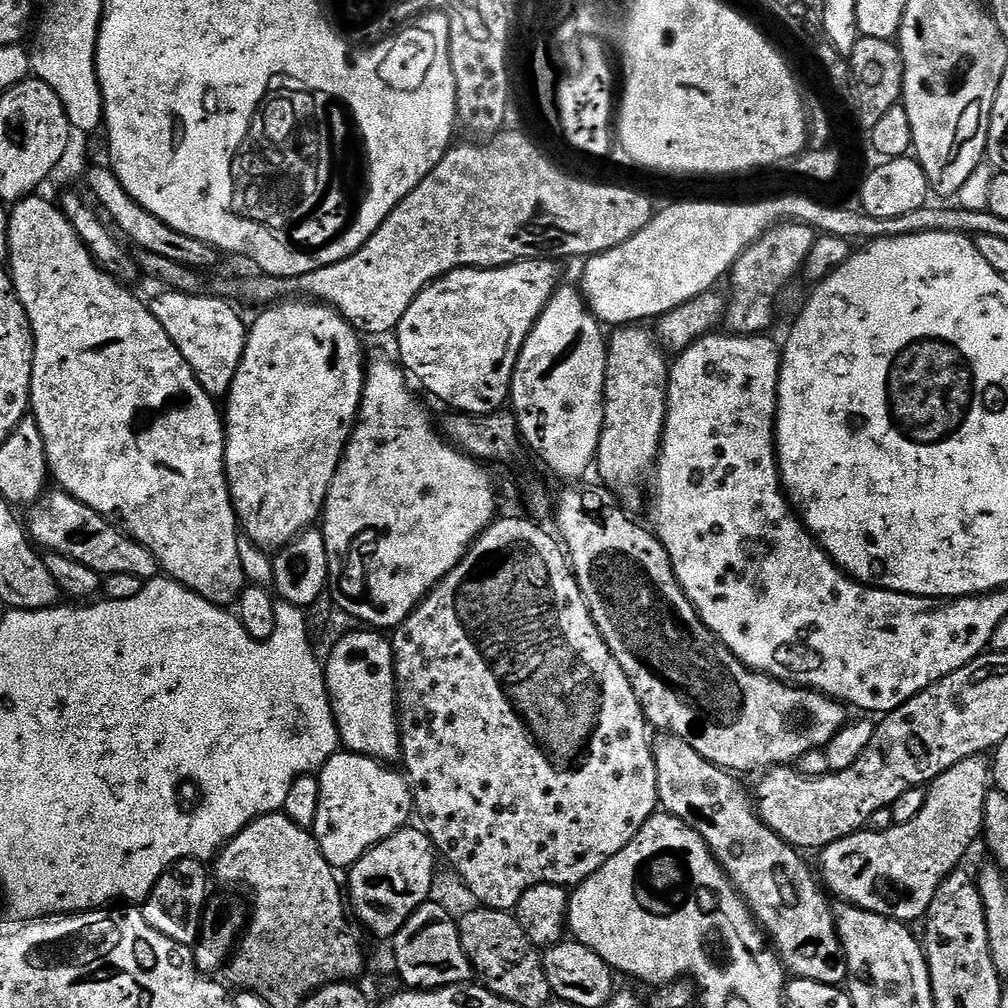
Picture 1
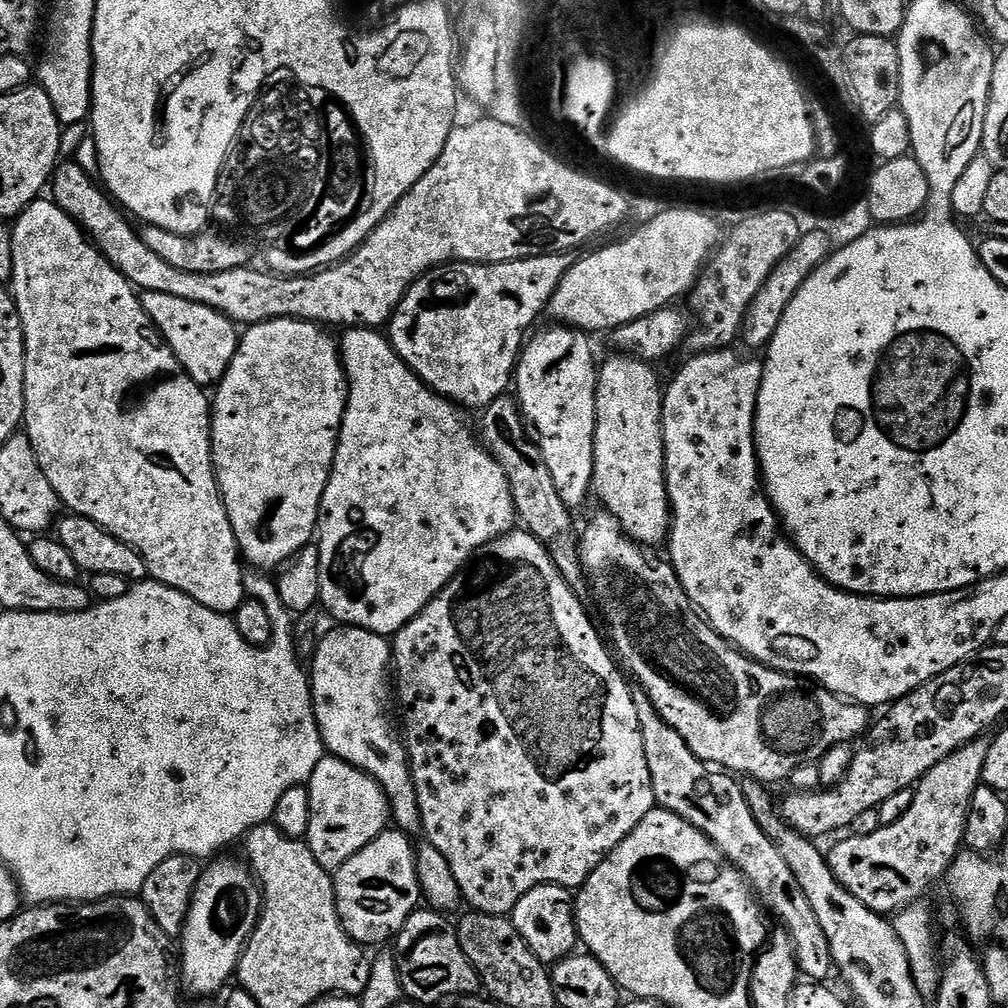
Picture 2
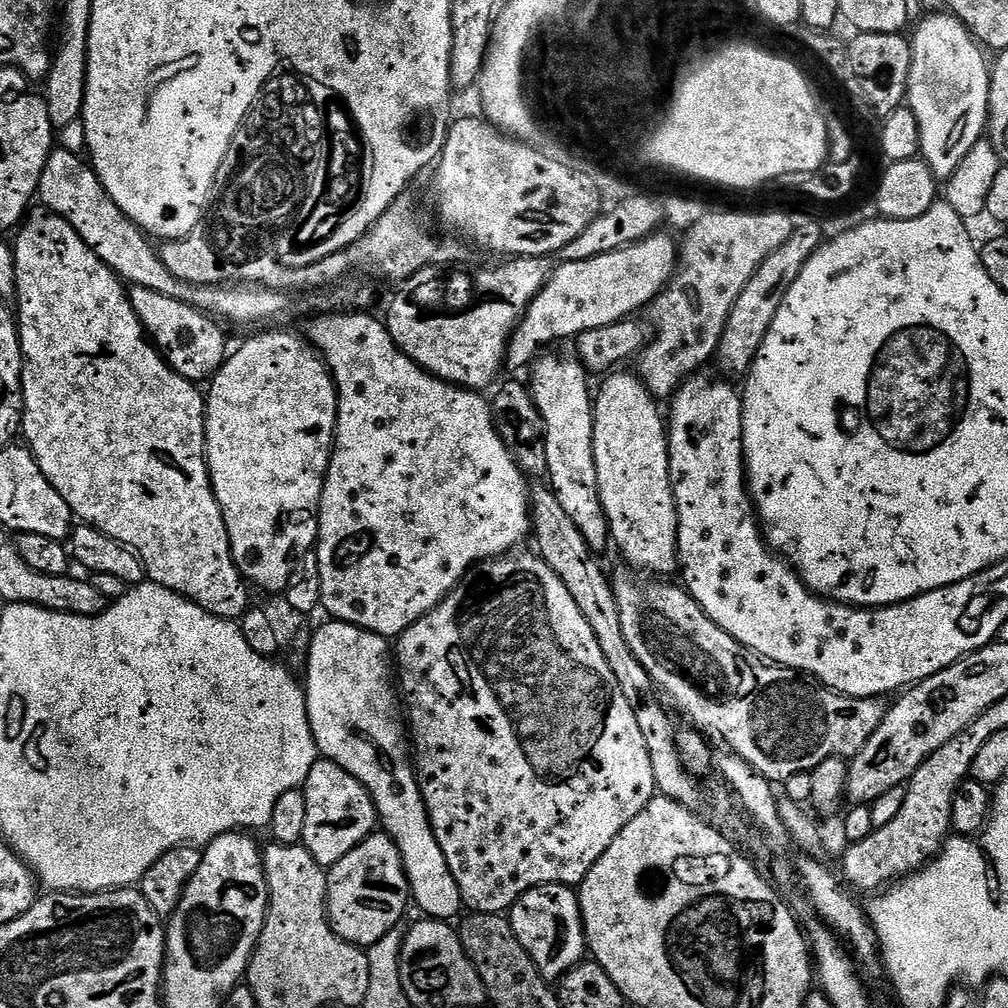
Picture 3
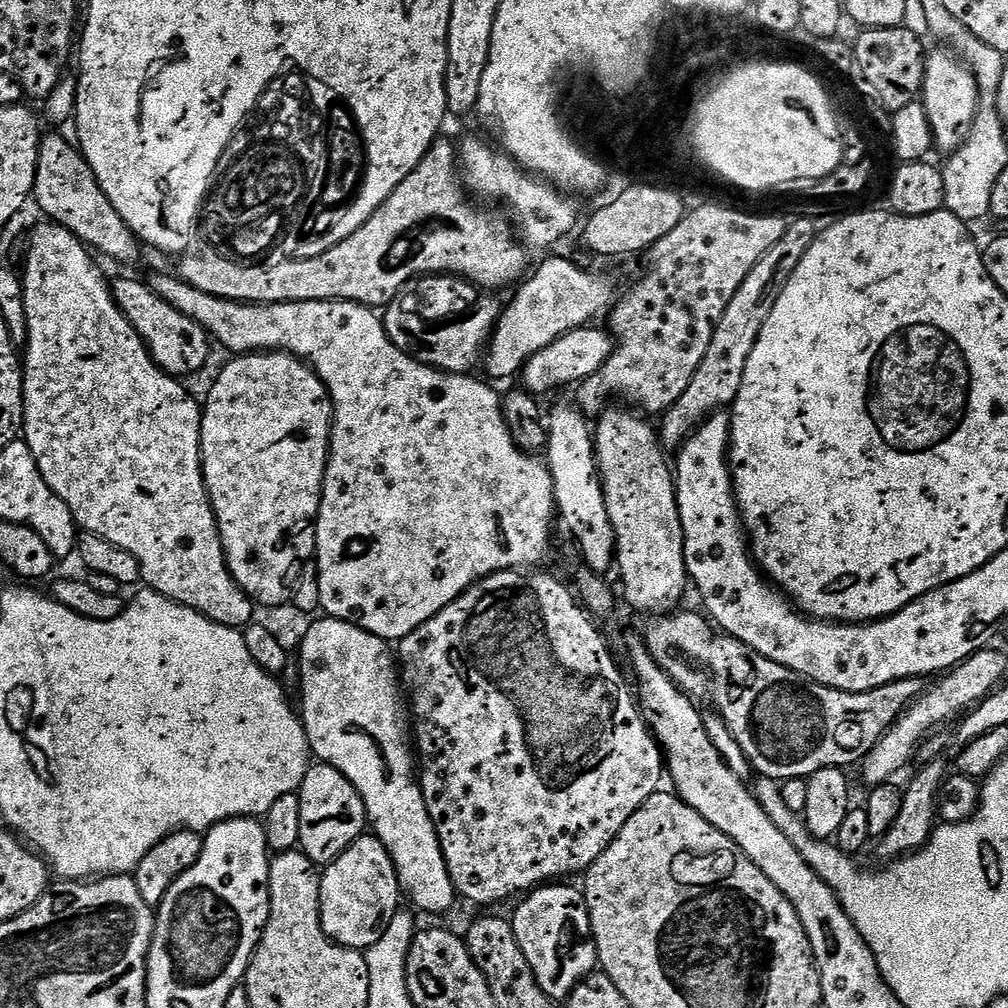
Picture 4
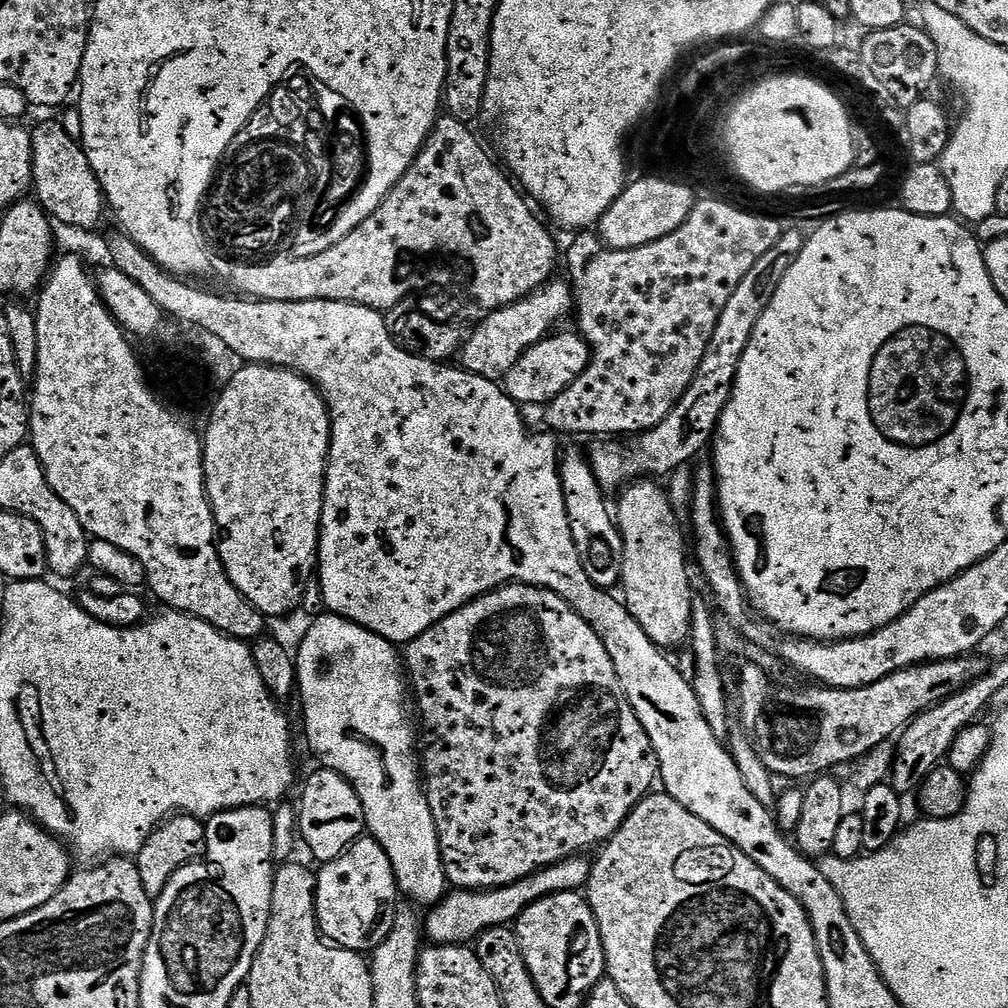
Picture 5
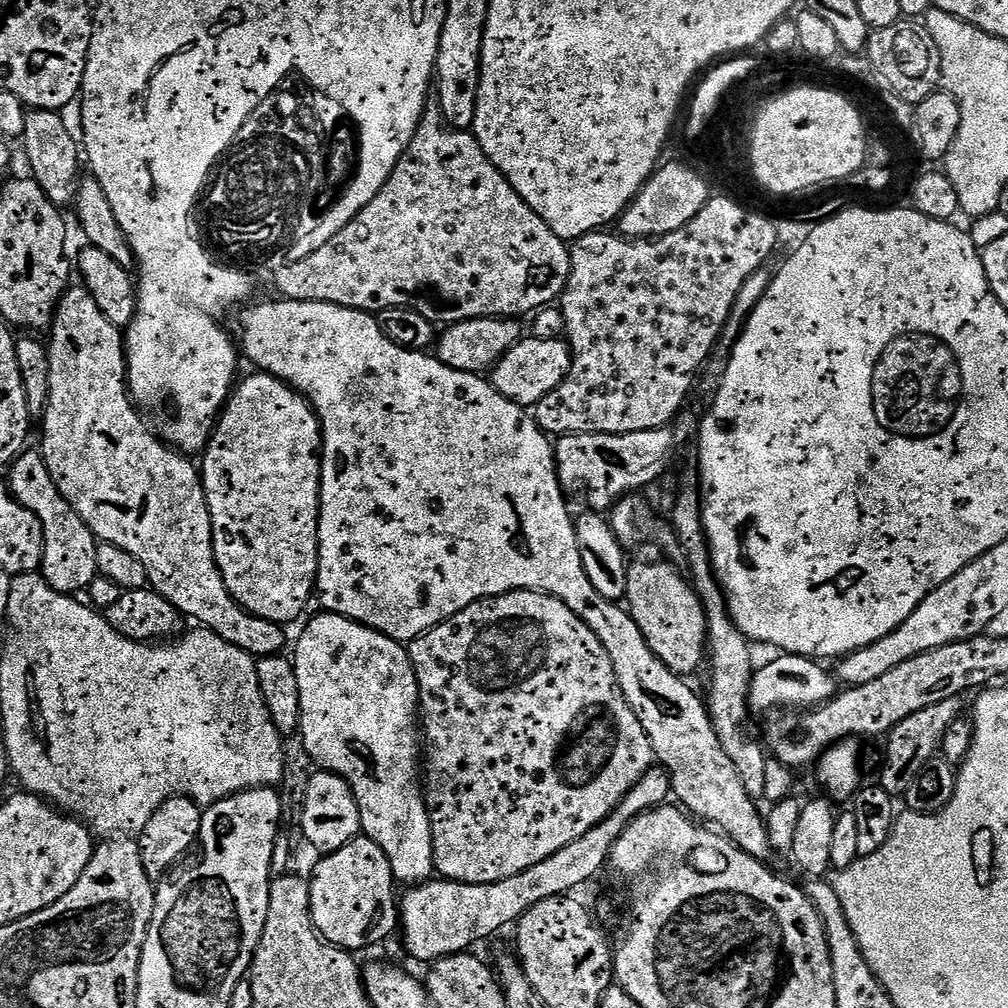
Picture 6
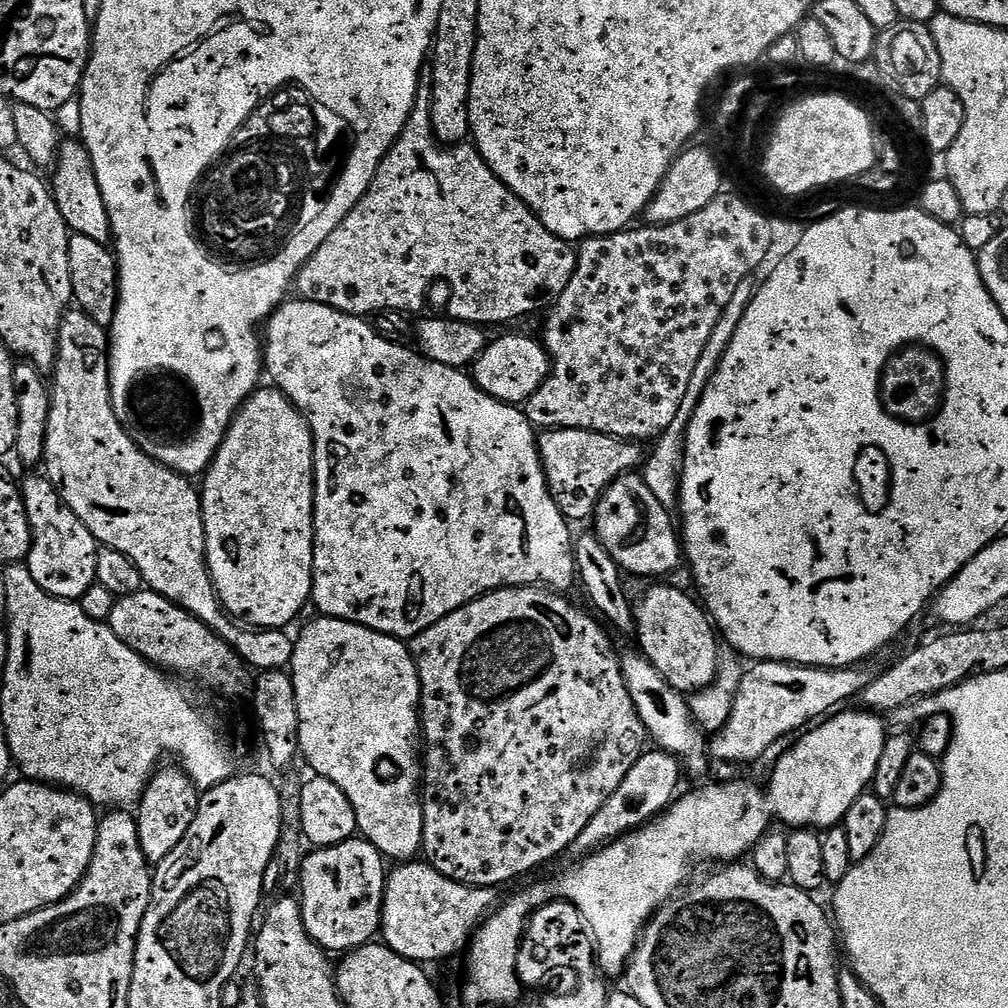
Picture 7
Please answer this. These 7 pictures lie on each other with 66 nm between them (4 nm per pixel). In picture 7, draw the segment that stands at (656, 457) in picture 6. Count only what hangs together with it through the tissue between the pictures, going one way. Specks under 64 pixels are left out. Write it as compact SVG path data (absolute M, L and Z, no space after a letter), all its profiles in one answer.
M550 428L539 433L538 443L548 489L558 510L569 522L591 521L608 485L622 475L635 473L642 464L639 443L590 430Z

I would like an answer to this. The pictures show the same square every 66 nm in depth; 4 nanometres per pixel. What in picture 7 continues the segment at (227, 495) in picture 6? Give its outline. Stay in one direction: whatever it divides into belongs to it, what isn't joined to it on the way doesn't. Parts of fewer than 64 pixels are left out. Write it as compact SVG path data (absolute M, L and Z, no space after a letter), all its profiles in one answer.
M264 386L253 392L228 427L218 454L203 477L202 487L208 572L220 605L233 621L254 628L284 630L304 607L309 607L316 541L313 466L312 431L303 414L275 387Z

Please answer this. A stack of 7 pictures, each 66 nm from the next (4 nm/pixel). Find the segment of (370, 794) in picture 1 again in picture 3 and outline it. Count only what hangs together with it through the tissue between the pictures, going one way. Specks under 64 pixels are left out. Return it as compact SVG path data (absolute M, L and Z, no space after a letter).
M320 758L304 780L302 791L306 802L303 847L326 870L337 864L354 846L358 846L378 828L376 807L362 782L342 766Z

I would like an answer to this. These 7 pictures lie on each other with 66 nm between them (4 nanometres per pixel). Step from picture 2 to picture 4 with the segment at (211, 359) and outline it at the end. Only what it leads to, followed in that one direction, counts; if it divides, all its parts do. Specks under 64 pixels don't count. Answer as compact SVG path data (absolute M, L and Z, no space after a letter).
M112 280L110 284L112 296L122 314L134 326L134 330L142 338L142 342L152 355L152 360L169 376L185 378L200 372L208 364L208 355L214 349L213 341L208 331L194 318L186 318L182 310L174 310L170 302L162 299L147 283L140 280Z

